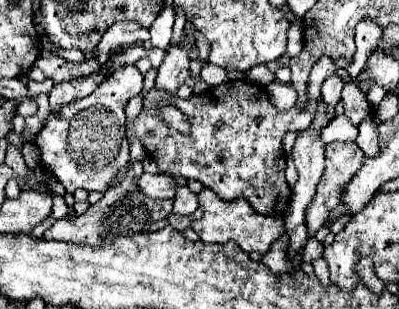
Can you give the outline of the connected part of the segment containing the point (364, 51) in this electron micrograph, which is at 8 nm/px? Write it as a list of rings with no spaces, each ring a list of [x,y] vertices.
[[[361,21],[357,24],[355,27],[356,51],[351,64],[347,68],[349,76],[355,78],[365,69],[367,57],[377,47],[377,43],[381,39],[381,33],[383,33],[383,29],[377,29],[377,25],[373,25],[369,21]]]

